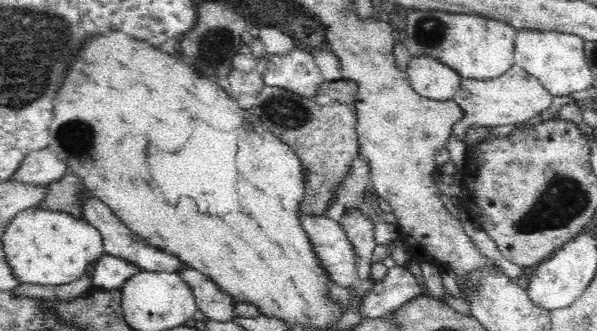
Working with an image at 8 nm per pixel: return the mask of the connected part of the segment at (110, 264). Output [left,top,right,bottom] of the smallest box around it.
[89,253,141,289]

